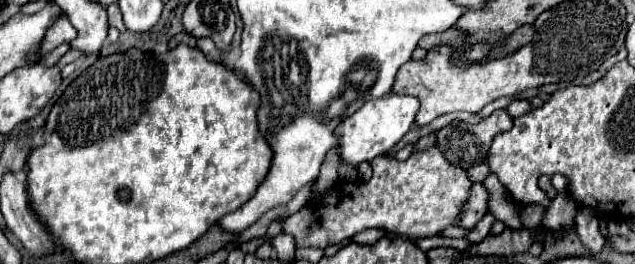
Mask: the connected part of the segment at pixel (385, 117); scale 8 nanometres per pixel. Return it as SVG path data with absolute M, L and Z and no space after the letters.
M394 95L380 97L378 101L366 101L358 113L346 117L342 125L336 127L334 135L338 137L338 155L348 165L360 165L362 161L372 161L378 155L388 153L414 125L414 117L418 111L418 99L410 95Z

